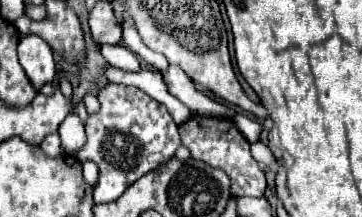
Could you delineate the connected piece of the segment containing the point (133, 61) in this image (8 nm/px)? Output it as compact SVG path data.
M114 44L114 46L102 46L102 56L108 60L110 66L114 68L120 68L120 70L134 70L138 72L140 70L140 62L136 58L136 54L132 50L128 50L126 46L122 44Z

